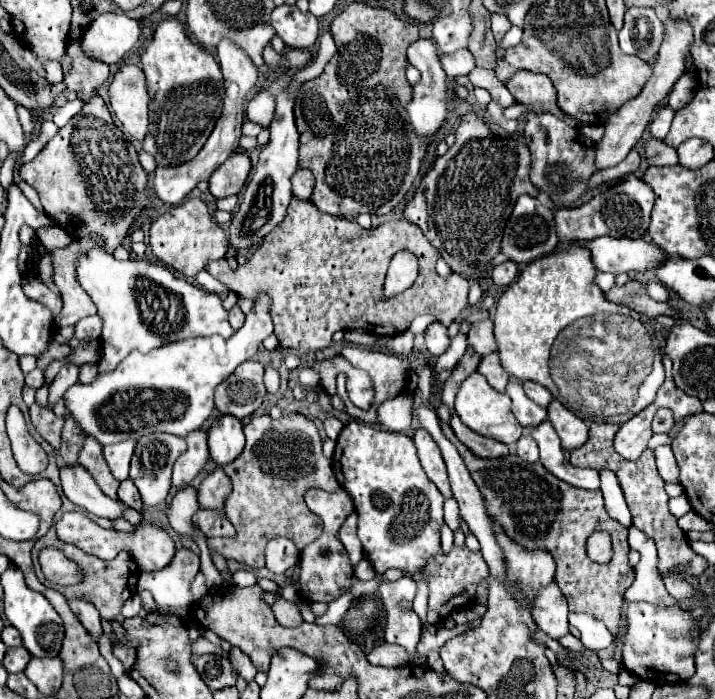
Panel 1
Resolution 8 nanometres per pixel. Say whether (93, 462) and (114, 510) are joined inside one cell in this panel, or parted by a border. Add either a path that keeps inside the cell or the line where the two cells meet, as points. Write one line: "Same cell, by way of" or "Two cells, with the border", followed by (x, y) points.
Two cells, with the border (77, 465), (83, 466), (90, 473), (90, 476), (94, 478), (100, 490), (106, 496), (117, 499)

